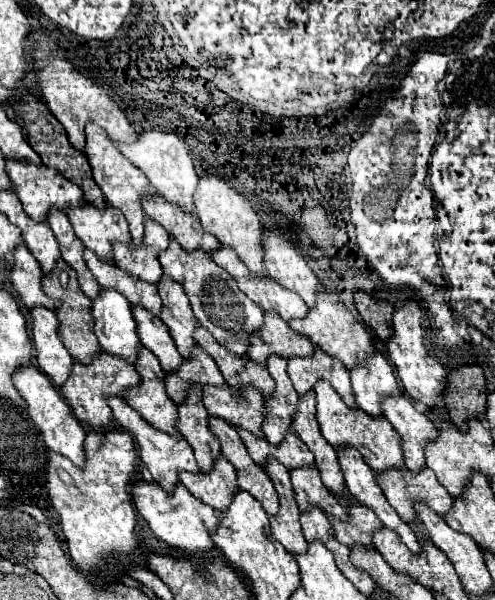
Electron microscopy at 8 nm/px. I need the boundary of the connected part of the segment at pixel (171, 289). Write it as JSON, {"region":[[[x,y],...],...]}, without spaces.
{"region":[[[164,276],[162,286],[158,286],[158,294],[164,302],[162,322],[170,328],[170,334],[172,334],[182,358],[192,358],[192,350],[196,348],[194,332],[198,328],[196,326],[198,320],[192,314],[184,288],[178,282]]]}

